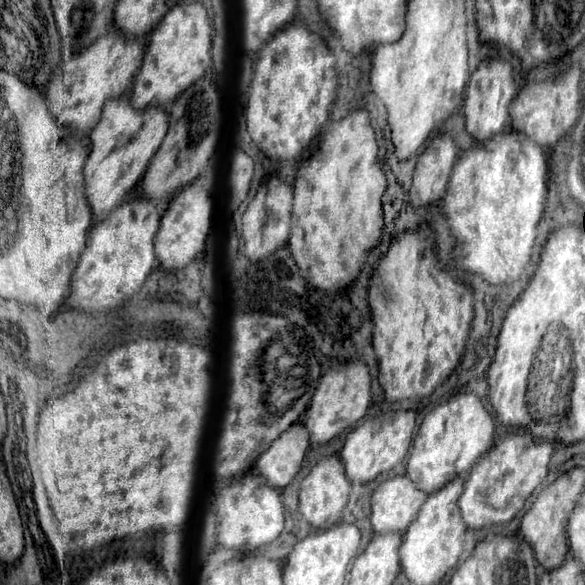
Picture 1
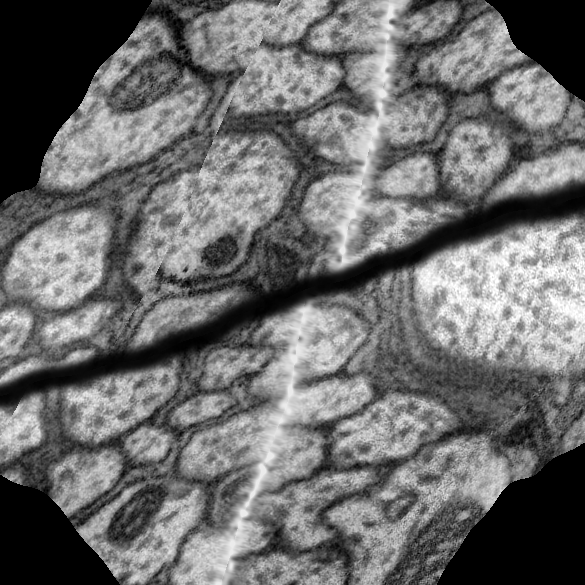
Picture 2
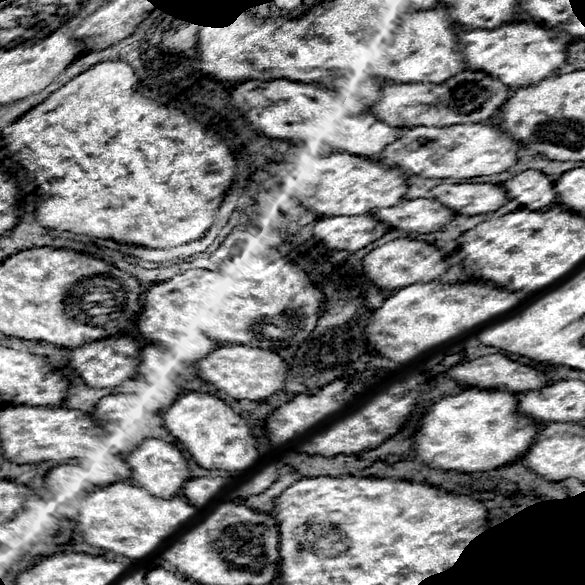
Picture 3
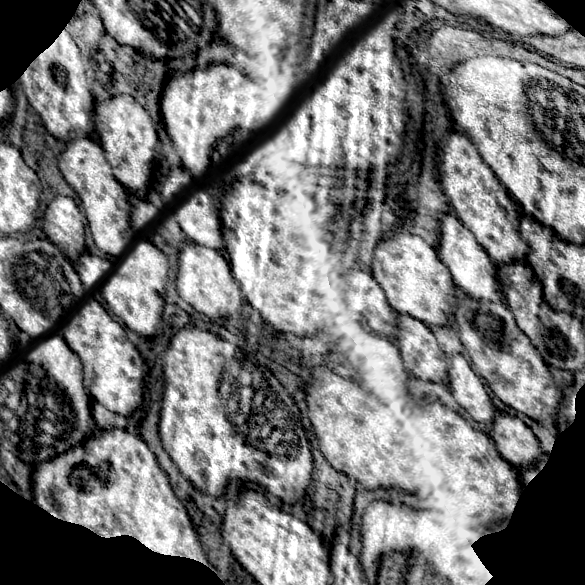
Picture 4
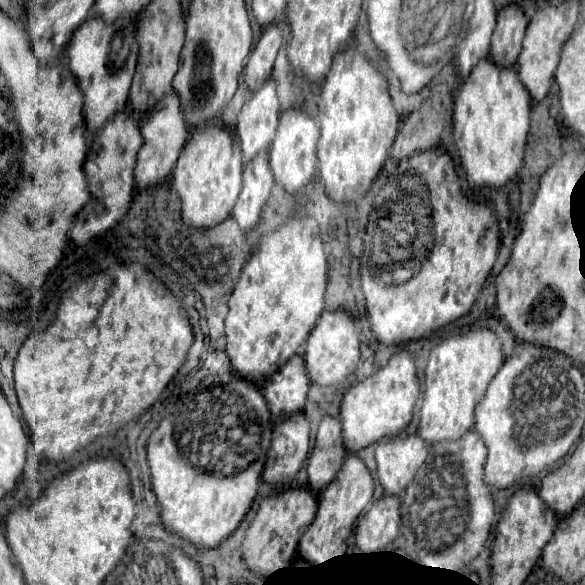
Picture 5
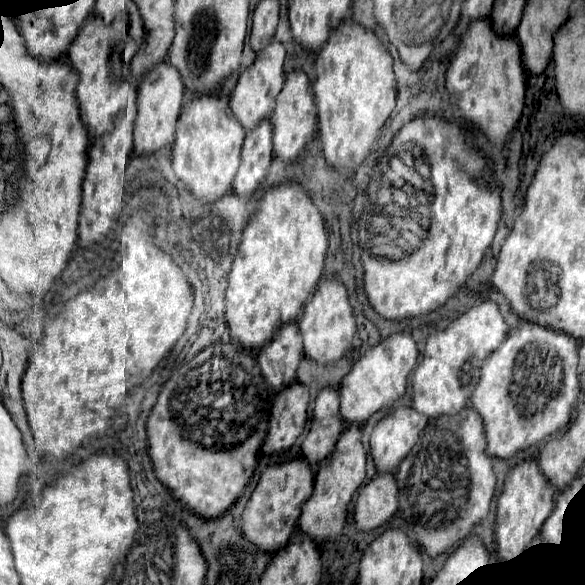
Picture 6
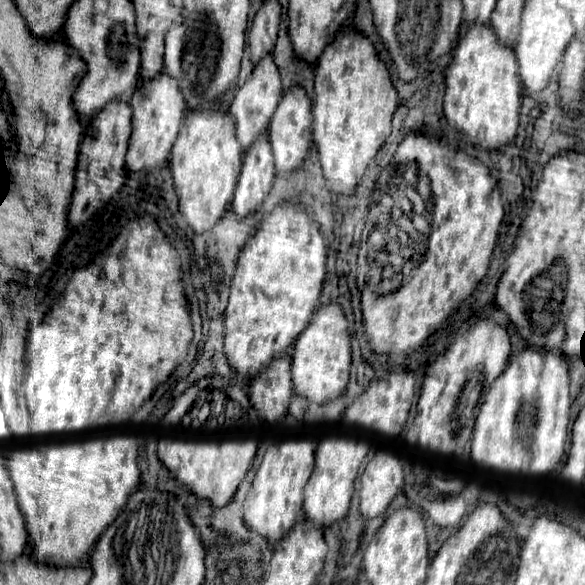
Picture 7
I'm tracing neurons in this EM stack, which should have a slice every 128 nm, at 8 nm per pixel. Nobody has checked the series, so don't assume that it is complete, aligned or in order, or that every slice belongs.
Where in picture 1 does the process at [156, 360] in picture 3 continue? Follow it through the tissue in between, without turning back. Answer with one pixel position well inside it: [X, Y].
[280, 464]

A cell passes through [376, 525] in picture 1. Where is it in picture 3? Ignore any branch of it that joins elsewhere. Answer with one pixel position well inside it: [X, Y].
[159, 469]

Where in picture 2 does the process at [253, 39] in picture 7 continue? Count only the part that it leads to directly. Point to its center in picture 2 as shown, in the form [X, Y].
[198, 407]

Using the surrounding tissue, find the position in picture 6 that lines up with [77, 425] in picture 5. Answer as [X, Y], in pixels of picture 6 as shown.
[78, 441]

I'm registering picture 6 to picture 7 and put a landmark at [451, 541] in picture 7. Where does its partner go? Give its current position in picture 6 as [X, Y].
[446, 560]

